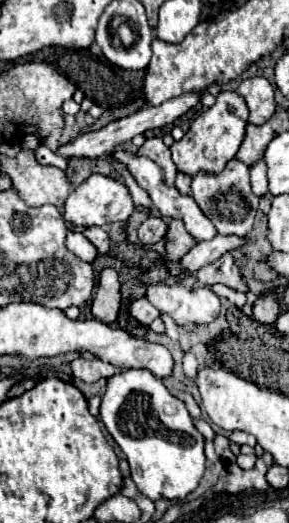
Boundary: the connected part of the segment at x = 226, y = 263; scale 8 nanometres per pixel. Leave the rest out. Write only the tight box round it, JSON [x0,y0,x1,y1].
[187,257,249,293]

